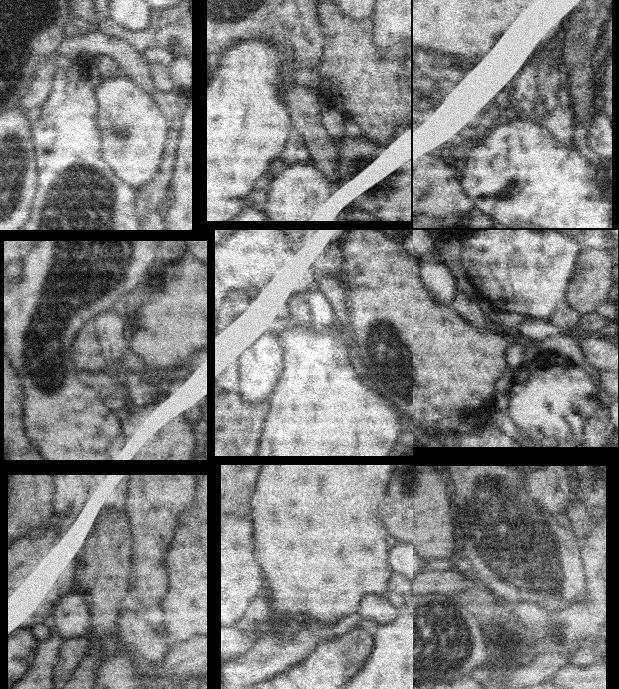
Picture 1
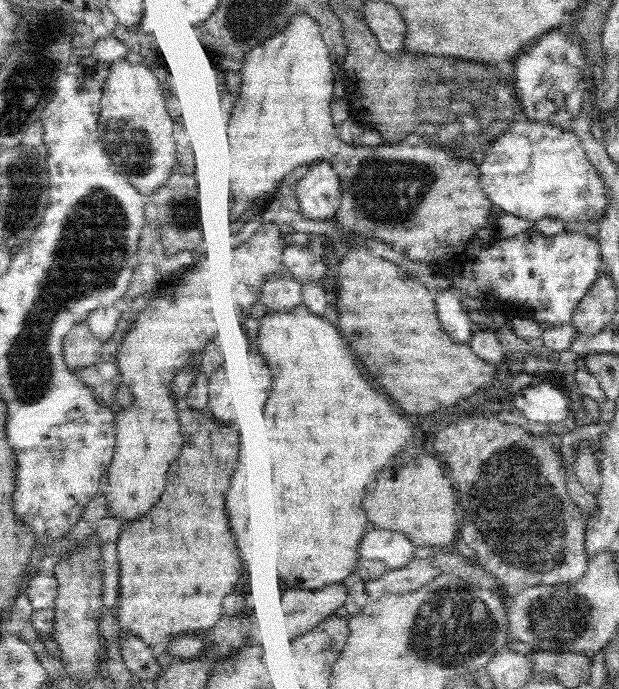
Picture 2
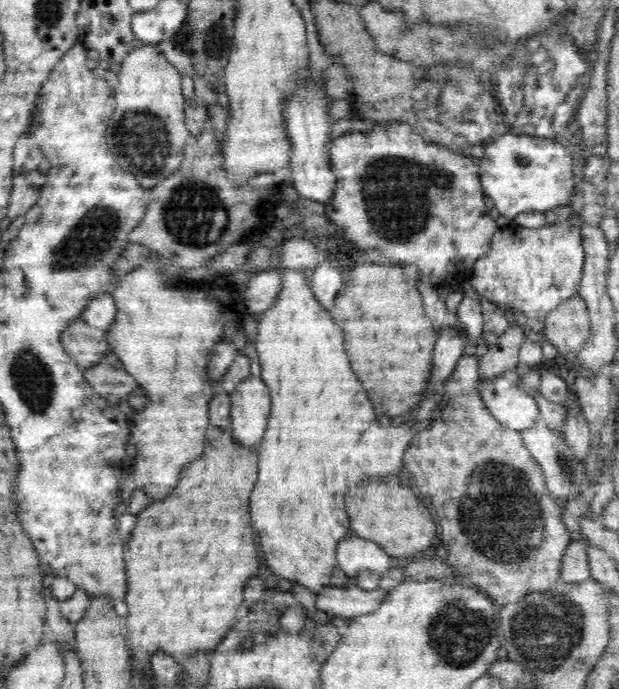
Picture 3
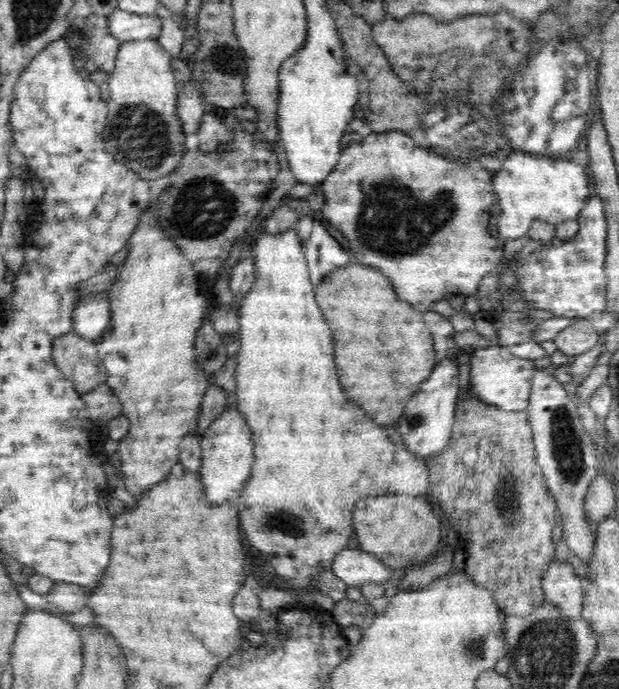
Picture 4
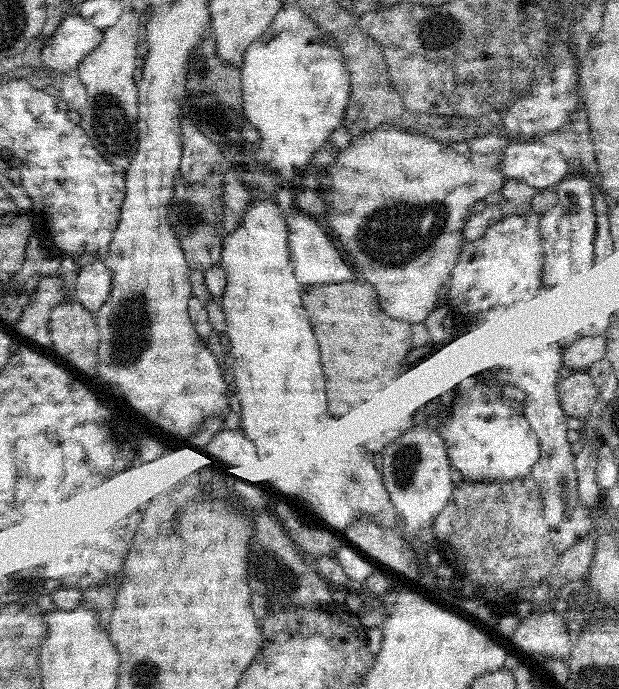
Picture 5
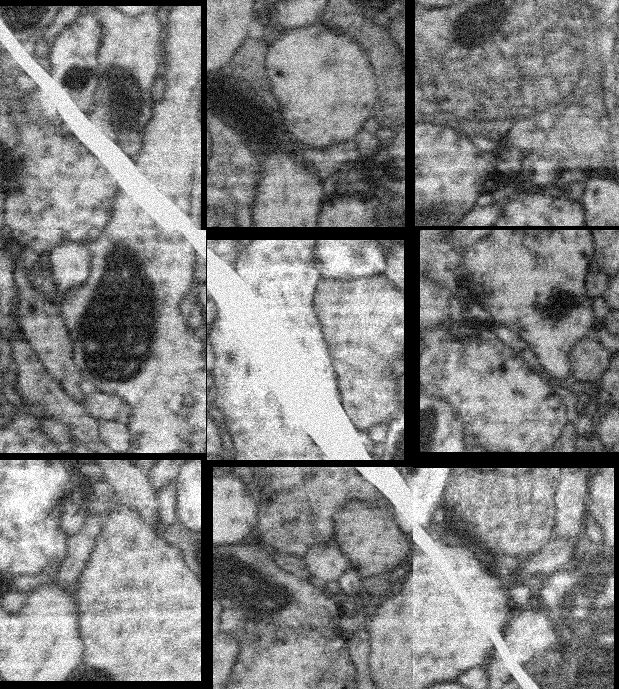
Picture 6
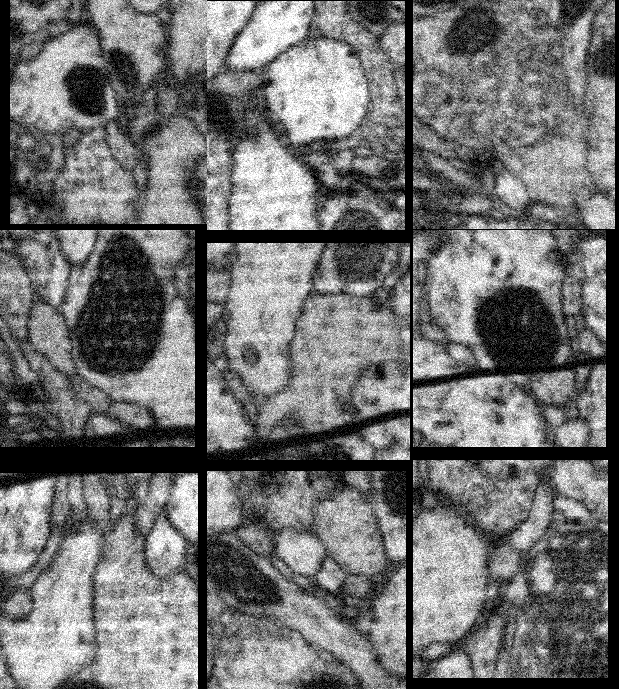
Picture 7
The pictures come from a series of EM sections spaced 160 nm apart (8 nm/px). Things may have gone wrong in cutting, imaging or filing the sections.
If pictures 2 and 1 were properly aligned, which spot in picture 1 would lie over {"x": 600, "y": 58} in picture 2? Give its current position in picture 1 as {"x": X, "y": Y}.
{"x": 588, "y": 68}

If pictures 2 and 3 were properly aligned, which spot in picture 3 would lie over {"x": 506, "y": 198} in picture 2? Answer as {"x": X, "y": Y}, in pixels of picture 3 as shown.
{"x": 495, "y": 195}

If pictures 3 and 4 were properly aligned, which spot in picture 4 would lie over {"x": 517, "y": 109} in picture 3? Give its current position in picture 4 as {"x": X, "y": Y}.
{"x": 519, "y": 114}

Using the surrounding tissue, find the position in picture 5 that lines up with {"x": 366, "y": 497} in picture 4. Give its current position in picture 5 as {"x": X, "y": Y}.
{"x": 362, "y": 518}

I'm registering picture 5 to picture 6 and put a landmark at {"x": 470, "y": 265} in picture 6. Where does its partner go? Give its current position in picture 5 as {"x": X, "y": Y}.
{"x": 437, "y": 294}

